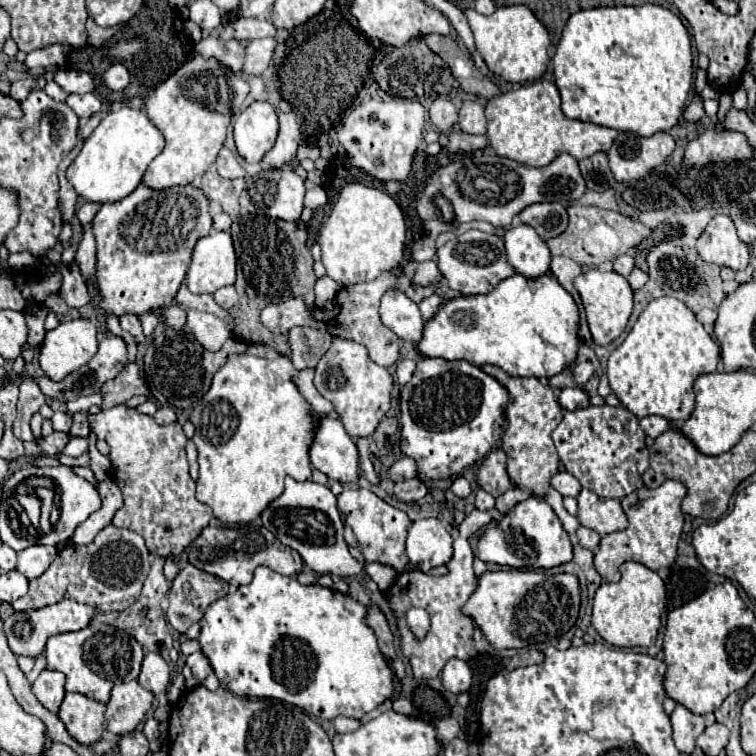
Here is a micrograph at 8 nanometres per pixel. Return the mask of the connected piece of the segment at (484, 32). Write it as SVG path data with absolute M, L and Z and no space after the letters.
M501 6L493 14L483 16L473 8L465 8L463 14L475 36L475 48L483 56L487 68L501 76L505 82L521 84L539 80L549 64L549 32L525 6Z

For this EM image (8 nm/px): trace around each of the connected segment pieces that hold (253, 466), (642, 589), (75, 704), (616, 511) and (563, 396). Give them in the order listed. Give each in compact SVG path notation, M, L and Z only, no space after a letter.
M239 354L229 356L227 364L215 372L209 392L201 398L201 406L193 408L191 422L195 426L193 442L199 452L199 478L197 500L207 504L215 518L223 524L249 524L253 522L277 496L281 496L285 476L295 480L311 478L309 444L313 440L313 426L317 416L309 402L299 394L291 382L299 372L293 368L291 358L281 356L267 360L259 356Z
M625 562L621 568L621 580L611 584L603 582L593 598L593 616L591 624L597 634L619 648L651 646L657 638L661 626L661 614L665 610L665 584L657 572L649 570L639 562Z
M77 692L67 694L59 708L59 718L63 720L67 732L83 746L97 742L105 732L103 714L105 714L105 704Z
M585 488L577 496L577 518L581 526L601 536L627 528L627 516L617 498L599 498Z
M563 388L557 396L563 410L577 410L589 406L589 396L581 388Z

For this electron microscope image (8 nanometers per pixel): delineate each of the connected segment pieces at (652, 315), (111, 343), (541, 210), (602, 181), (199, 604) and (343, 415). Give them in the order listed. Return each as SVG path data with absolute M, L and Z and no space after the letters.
M663 296L645 306L623 344L609 356L607 378L613 394L637 418L659 414L679 422L693 412L693 380L699 374L715 372L719 362L719 346L695 314L681 300Z
M111 336L111 338L103 338L103 340L99 342L97 354L95 354L87 364L83 364L79 370L75 370L75 372L71 372L69 376L65 376L61 382L51 380L49 376L31 376L31 378L35 380L35 384L39 386L39 390L41 390L45 396L49 396L49 398L53 398L53 400L65 404L65 402L75 400L75 398L79 398L79 396L91 396L91 394L101 392L101 386L103 386L105 382L113 380L113 378L123 370L125 362L127 362L127 346L125 346L125 342L123 342L121 338L117 338L117 336Z
M559 202L531 204L519 212L519 218L523 224L535 228L535 232L543 240L549 240L553 236L559 236L565 230L567 210Z
M597 152L597 154L581 160L579 168L581 168L581 174L587 182L587 188L591 188L595 192L605 192L607 188L615 186L615 178L609 170L605 152Z
M187 564L179 574L177 578L173 580L173 588L171 592L167 594L167 620L169 624L177 630L177 632L187 632L187 628L195 622L199 622L207 610L207 606L211 602L215 602L217 598L225 596L227 594L227 582L221 582L217 576L205 572L205 570L199 570L195 568L193 564Z
M335 338L331 348L315 368L315 388L333 404L347 434L351 438L361 438L371 436L389 410L393 378L385 368L369 360L369 354L365 352L365 348L361 348L361 344Z

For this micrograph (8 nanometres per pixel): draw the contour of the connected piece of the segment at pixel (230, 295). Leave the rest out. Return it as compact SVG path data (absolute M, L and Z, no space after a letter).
M225 286L225 288L217 290L213 296L215 296L215 302L217 302L223 310L229 310L229 308L239 300L239 296L237 296L237 292L235 292L233 286Z

